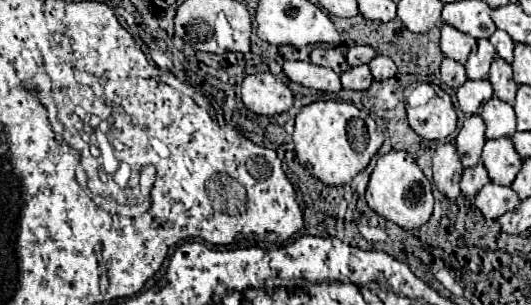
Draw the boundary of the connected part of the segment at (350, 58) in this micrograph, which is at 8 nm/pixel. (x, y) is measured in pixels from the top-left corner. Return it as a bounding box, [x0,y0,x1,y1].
[347,45,375,65]

